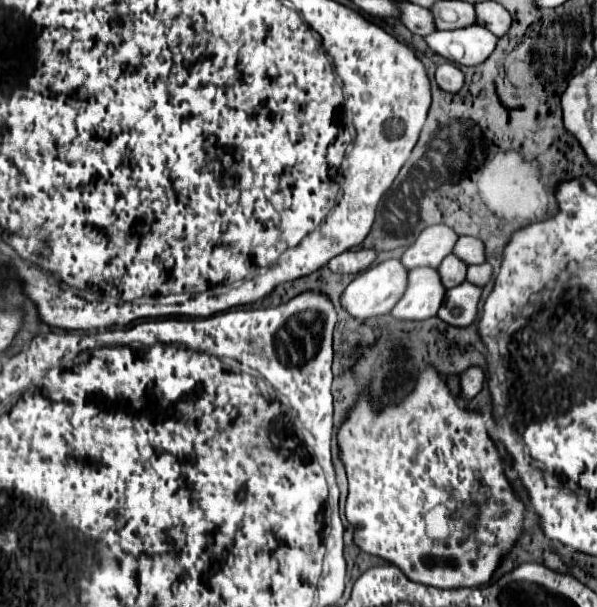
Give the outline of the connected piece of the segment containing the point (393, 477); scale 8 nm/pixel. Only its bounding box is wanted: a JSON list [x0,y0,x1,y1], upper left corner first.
[337,365,525,589]

